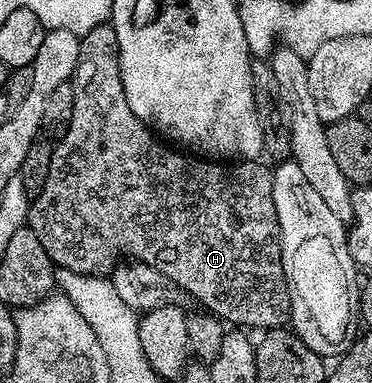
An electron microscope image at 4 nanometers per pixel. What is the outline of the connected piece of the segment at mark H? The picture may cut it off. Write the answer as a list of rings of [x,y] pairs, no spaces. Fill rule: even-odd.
[[[113,25],[97,26],[92,28],[92,32],[81,35],[80,56],[74,69],[72,85],[74,88],[72,92],[72,124],[68,124],[68,132],[64,132],[61,138],[57,139],[55,146],[58,147],[50,154],[50,163],[46,166],[46,179],[42,182],[42,191],[38,195],[33,195],[32,205],[29,207],[28,225],[36,232],[40,244],[44,244],[44,252],[48,252],[55,267],[81,274],[106,276],[114,270],[119,261],[117,258],[121,253],[130,254],[134,257],[131,259],[158,269],[169,280],[174,281],[181,291],[189,297],[191,294],[202,305],[199,307],[205,308],[223,323],[233,324],[238,328],[259,326],[259,331],[262,332],[281,327],[290,317],[290,293],[286,287],[286,273],[282,267],[282,241],[280,240],[278,213],[276,204],[272,200],[273,173],[269,169],[265,170],[264,167],[258,166],[262,164],[254,160],[242,160],[237,164],[223,164],[218,160],[203,160],[198,156],[187,156],[159,141],[152,133],[151,127],[140,121],[136,112],[132,112],[132,108],[128,108],[128,100],[124,96],[124,84],[120,76],[118,41]]]

